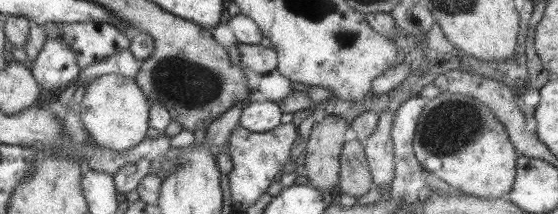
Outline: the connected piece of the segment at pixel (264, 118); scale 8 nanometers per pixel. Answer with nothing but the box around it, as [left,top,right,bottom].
[238,98,280,132]

